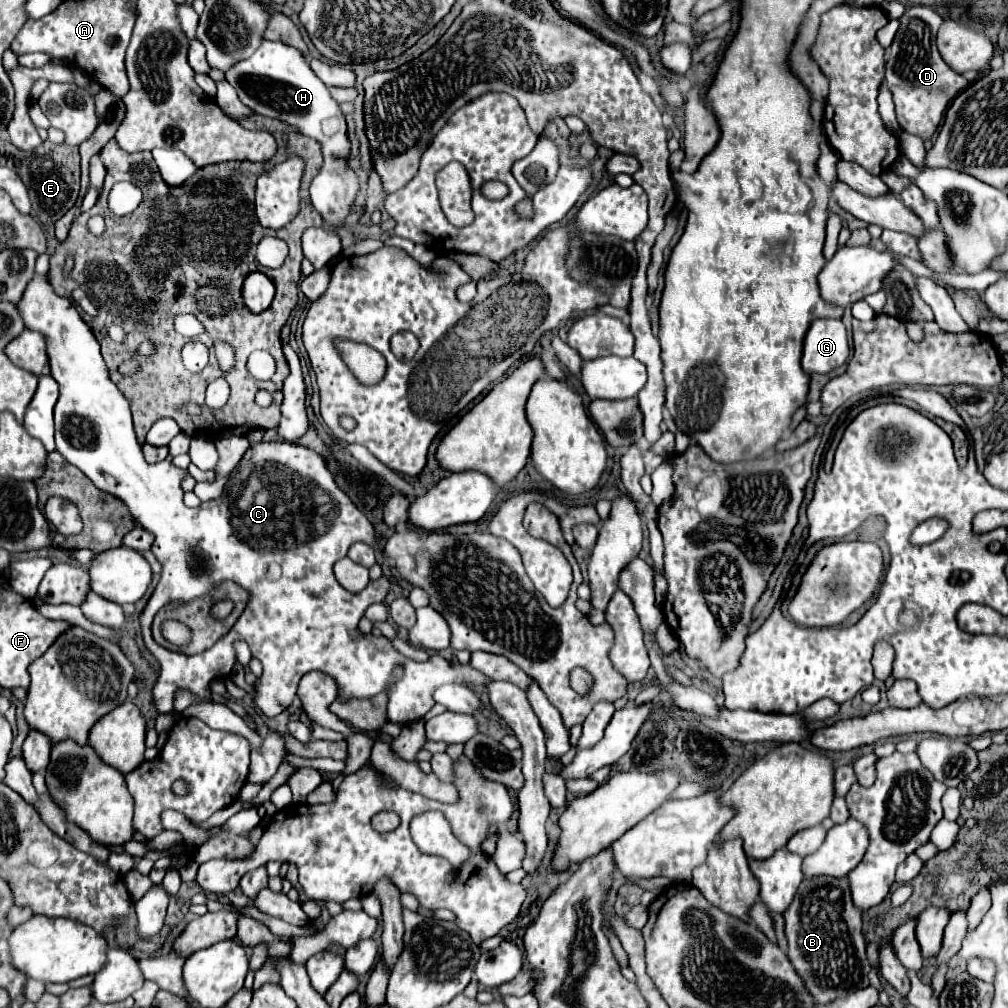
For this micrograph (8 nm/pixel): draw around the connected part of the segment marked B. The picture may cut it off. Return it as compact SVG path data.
M804 878L790 908L784 912L784 920L788 958L820 1004L830 1004L832 1000L870 984L870 962L862 934L862 912L852 904L850 884L846 878Z

